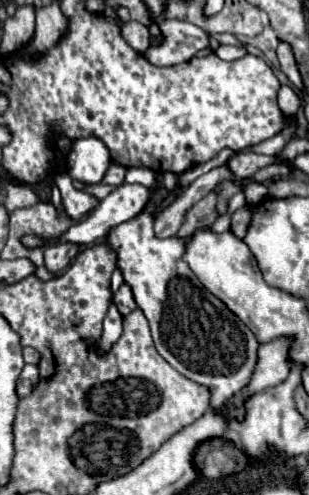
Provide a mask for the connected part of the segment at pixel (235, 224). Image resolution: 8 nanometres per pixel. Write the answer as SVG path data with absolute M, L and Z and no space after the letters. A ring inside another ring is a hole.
M241 207L233 213L231 217L231 231L237 235L237 237L243 237L243 233L247 233L247 221L251 219L251 211L249 207Z

